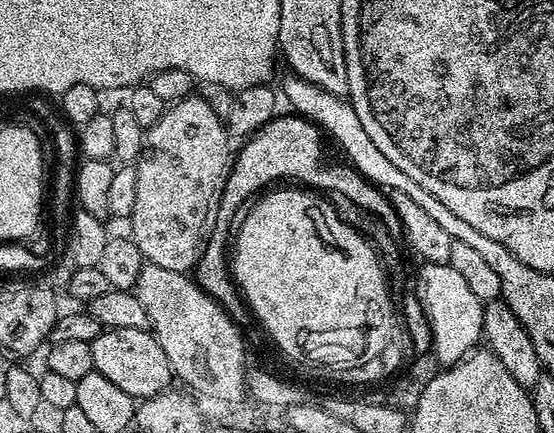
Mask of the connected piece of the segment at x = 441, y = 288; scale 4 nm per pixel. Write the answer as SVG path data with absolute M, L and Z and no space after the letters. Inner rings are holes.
M423 262L420 270L413 274L413 293L419 297L423 309L427 312L427 319L431 321L431 344L435 359L440 367L454 366L456 362L466 358L472 350L480 345L483 337L483 307L484 303L473 296L473 291L467 287L465 279L449 264L433 264Z

